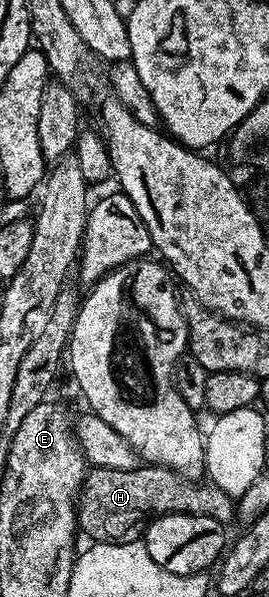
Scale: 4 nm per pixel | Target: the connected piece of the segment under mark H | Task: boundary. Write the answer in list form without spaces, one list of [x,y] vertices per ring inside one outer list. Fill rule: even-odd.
[[[142,464],[132,470],[89,469],[76,502],[79,531],[97,543],[133,539],[139,523],[140,526],[147,518],[168,513],[196,513],[216,518],[226,526],[235,519],[236,500],[207,481],[181,475],[171,468]]]

